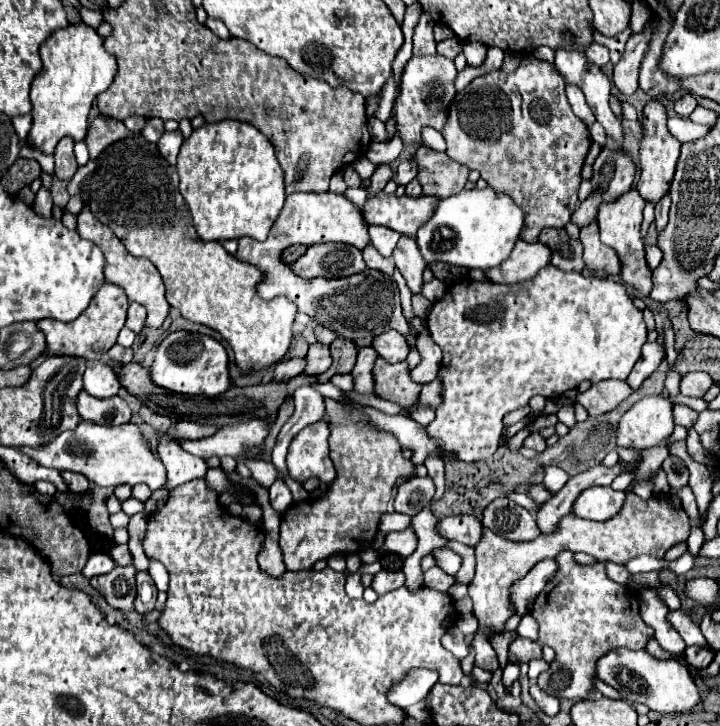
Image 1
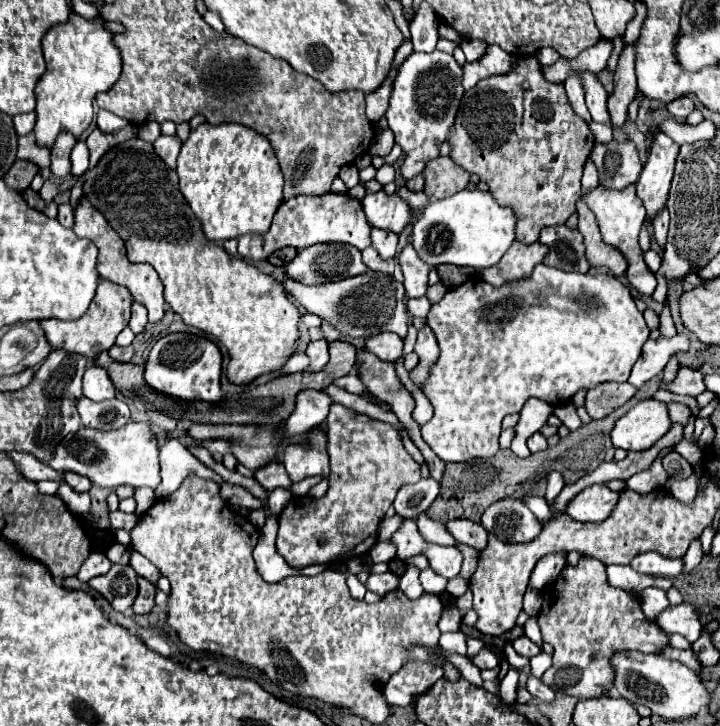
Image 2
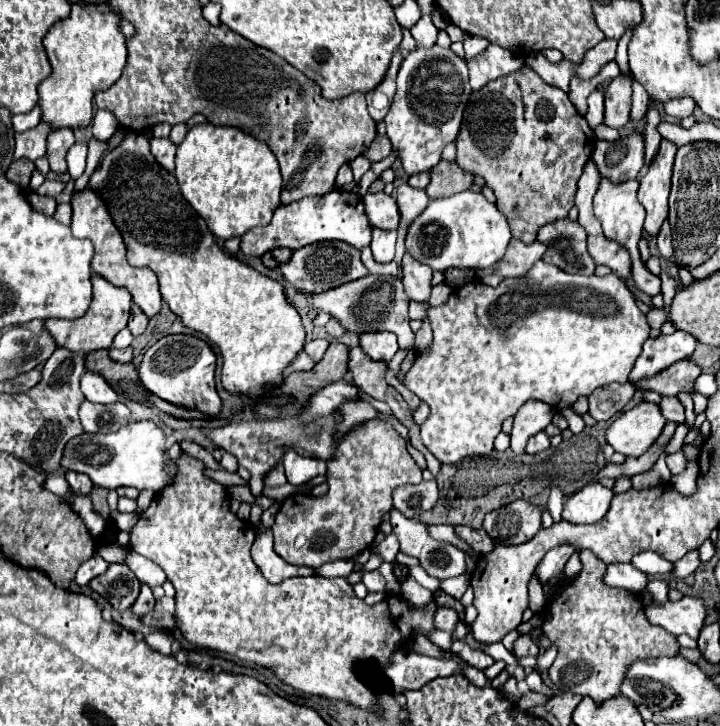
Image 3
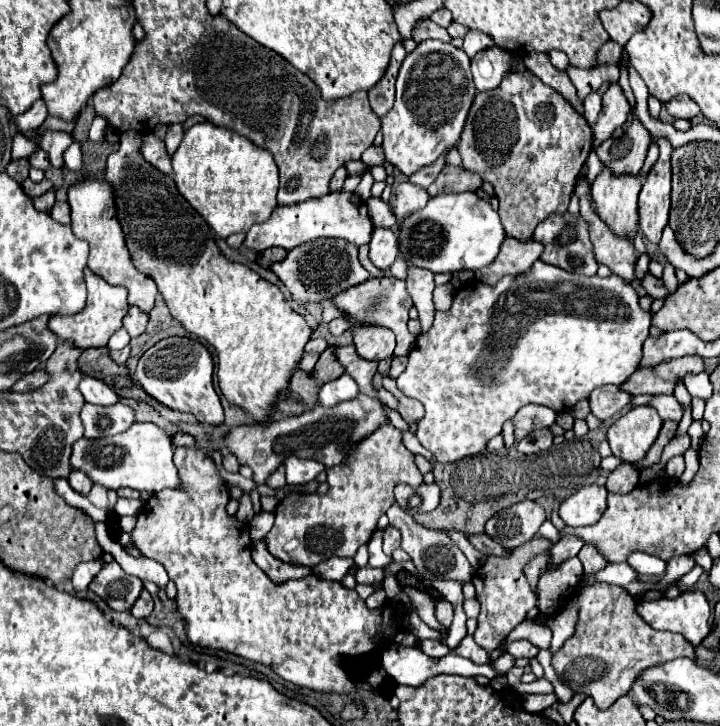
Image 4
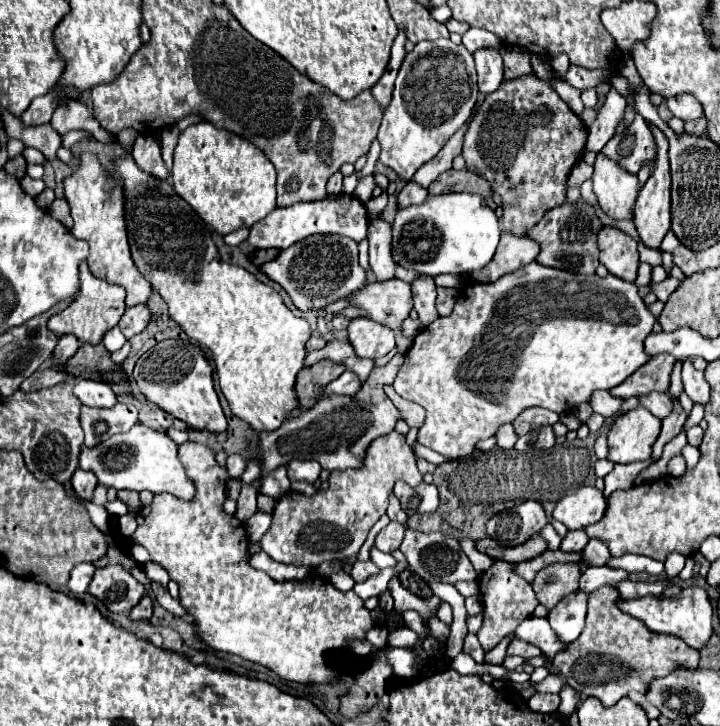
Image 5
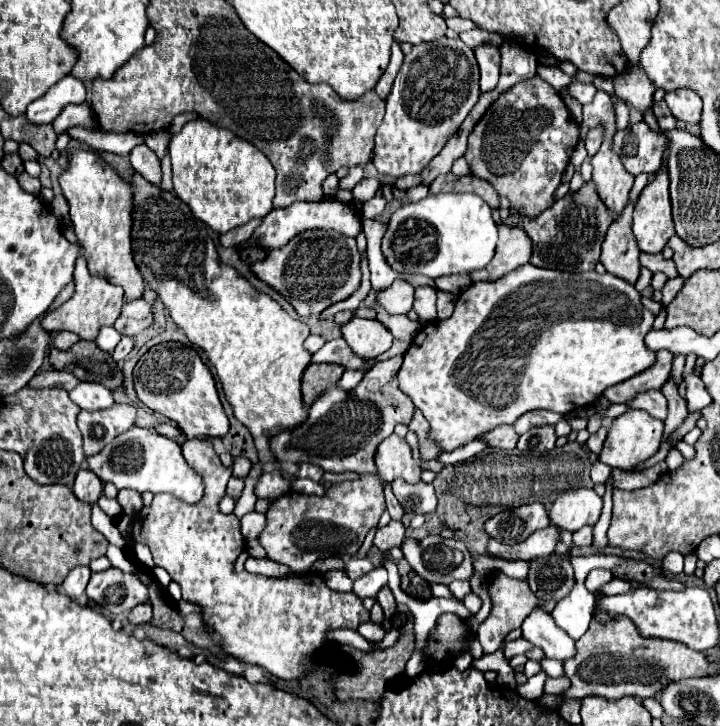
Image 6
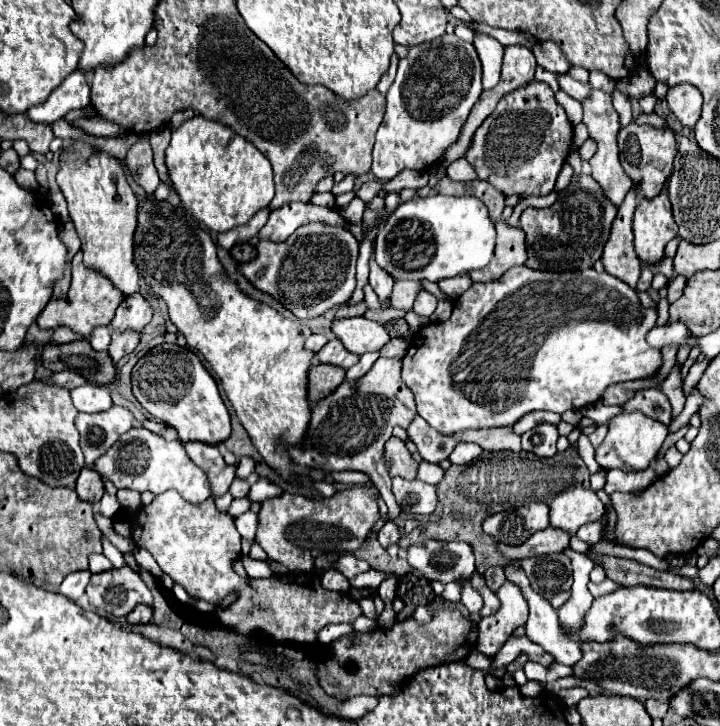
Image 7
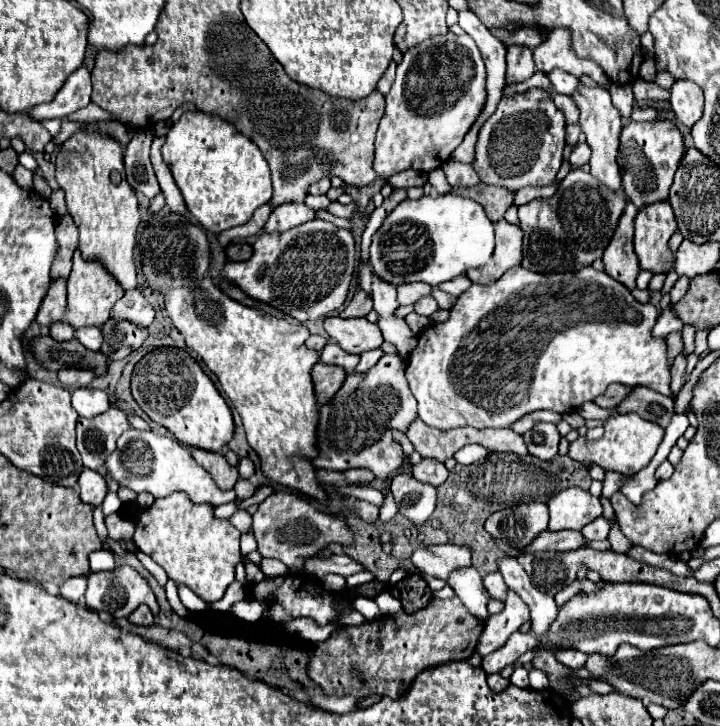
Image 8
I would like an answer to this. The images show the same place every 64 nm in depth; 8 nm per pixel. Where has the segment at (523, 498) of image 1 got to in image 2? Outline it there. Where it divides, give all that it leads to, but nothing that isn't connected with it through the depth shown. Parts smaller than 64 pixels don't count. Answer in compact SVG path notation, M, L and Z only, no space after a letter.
M526 496L524 502L528 504L528 508L540 518L540 522L550 522L552 520L552 514L550 514L550 508L548 508L548 502L544 498L536 498L536 496Z

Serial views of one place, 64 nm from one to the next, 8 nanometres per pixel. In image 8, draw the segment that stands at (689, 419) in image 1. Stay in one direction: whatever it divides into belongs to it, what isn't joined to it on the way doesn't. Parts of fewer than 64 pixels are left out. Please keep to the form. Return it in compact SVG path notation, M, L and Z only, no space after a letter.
M634 388L630 392L630 396L626 396L618 406L616 406L618 414L626 414L626 412L634 412L644 420L650 420L662 428L668 426L670 418L674 416L674 400L668 396L662 396L658 392L652 392L650 388Z

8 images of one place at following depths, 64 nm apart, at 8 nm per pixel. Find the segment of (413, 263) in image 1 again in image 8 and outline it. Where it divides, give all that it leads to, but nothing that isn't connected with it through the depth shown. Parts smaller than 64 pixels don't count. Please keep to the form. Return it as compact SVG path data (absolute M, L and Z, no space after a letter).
M424 296L424 298L420 298L416 304L414 304L414 312L416 314L422 314L422 316L430 316L430 314L434 314L438 310L438 304L436 304L436 300L432 298L432 296Z

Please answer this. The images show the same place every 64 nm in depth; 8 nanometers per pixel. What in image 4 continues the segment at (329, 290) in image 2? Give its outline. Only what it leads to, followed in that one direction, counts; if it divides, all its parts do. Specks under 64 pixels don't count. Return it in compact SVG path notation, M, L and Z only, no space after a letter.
M368 278L366 282L348 288L346 292L340 292L334 298L336 306L346 312L348 318L354 318L354 324L376 324L376 326L386 326L396 334L398 340L398 356L406 356L410 348L414 346L416 336L412 336L406 328L408 322L408 310L412 306L412 298L406 290L406 282L398 278Z

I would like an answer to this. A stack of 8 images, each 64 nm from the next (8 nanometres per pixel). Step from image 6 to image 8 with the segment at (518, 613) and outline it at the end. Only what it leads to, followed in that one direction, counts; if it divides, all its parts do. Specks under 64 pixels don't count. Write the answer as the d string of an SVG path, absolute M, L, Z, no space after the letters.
M512 590L508 592L508 598L504 604L506 604L506 608L500 614L494 614L484 622L484 630L480 634L478 648L476 648L476 652L480 656L486 656L486 654L498 650L500 646L504 646L506 640L510 638L510 634L520 630L520 626L530 620L528 606Z

